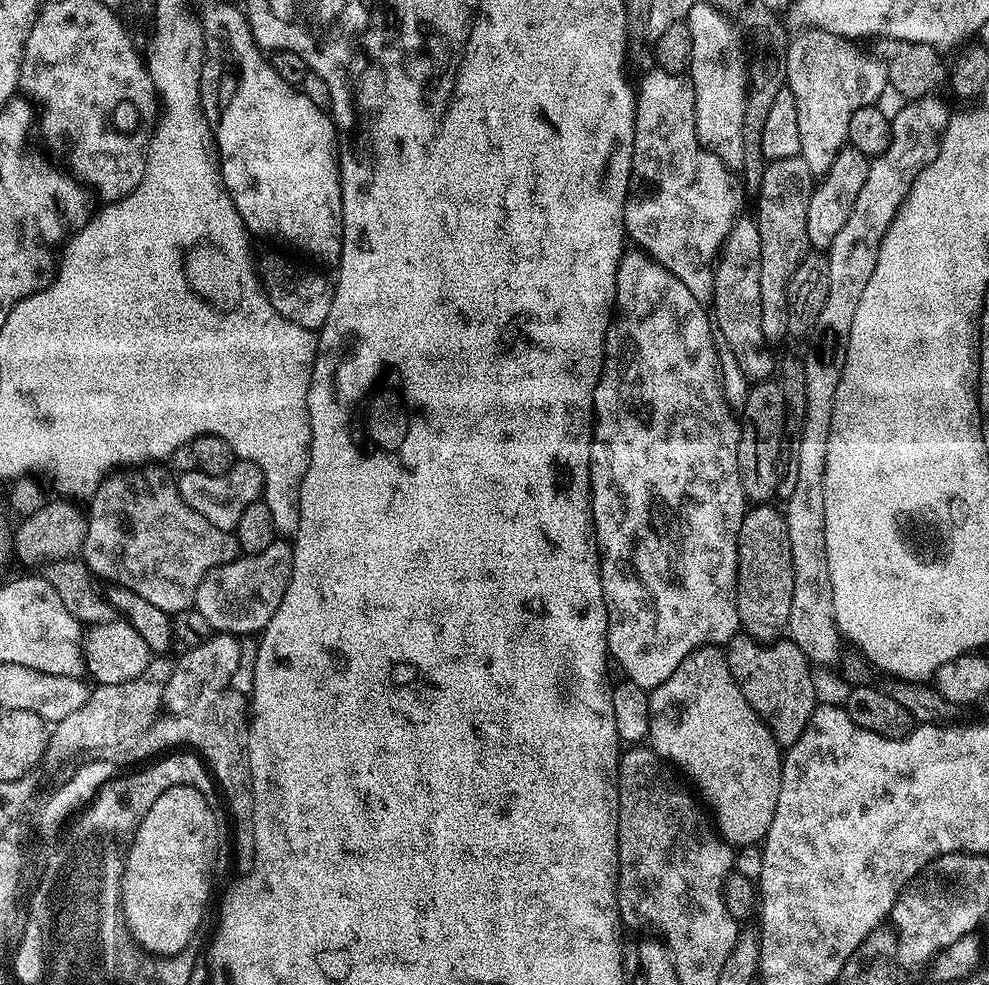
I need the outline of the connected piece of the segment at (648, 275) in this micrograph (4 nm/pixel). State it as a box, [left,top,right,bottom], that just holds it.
[592,250,746,690]

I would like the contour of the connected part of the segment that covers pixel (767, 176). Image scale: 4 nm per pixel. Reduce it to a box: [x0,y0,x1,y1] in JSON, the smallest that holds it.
[754,156,814,342]

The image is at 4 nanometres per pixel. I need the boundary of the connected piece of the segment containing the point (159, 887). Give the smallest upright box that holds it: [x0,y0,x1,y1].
[120,784,217,958]

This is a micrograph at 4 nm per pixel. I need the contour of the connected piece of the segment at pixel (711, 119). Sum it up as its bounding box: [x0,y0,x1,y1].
[687,2,748,170]

